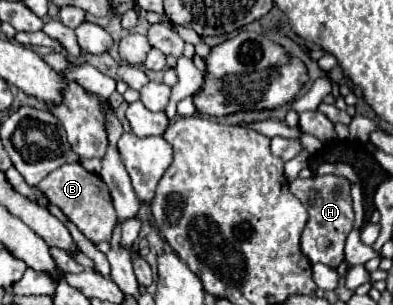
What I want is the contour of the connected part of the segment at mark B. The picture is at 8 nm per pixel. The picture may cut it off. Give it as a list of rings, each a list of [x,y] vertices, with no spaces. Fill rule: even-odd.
[[[67,163],[67,165],[51,171],[39,183],[39,189],[47,195],[47,199],[53,205],[57,205],[69,217],[69,221],[73,221],[79,227],[79,231],[89,241],[93,241],[93,243],[111,241],[113,225],[117,221],[117,213],[113,209],[113,201],[111,201],[109,189],[107,189],[107,185],[103,185],[103,179],[99,175],[89,173],[79,163]]]

